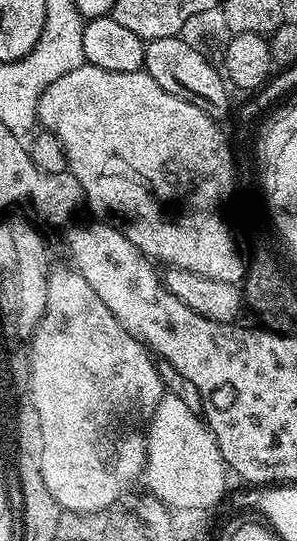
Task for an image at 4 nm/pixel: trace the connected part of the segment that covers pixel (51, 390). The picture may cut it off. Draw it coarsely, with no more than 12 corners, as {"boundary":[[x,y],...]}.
{"boundary":[[85,283],[36,349],[42,473],[67,514],[146,467],[155,358]]}

